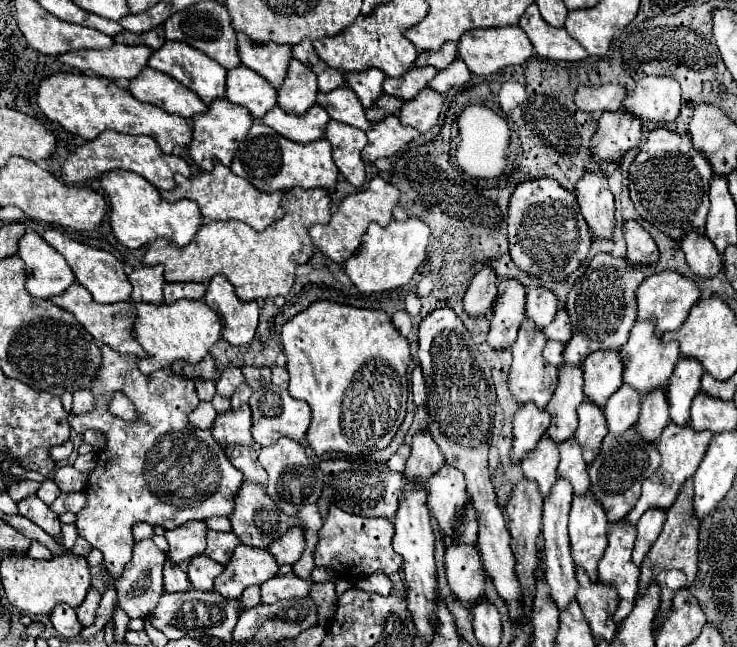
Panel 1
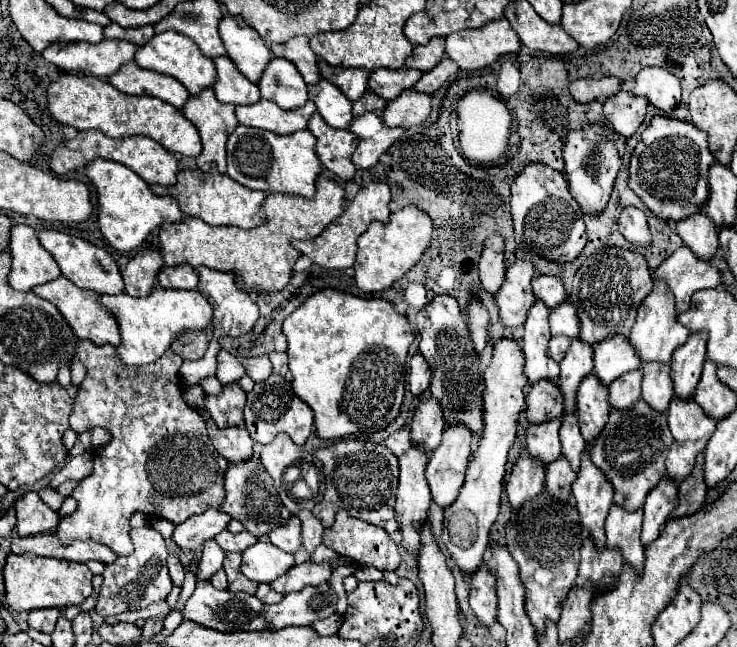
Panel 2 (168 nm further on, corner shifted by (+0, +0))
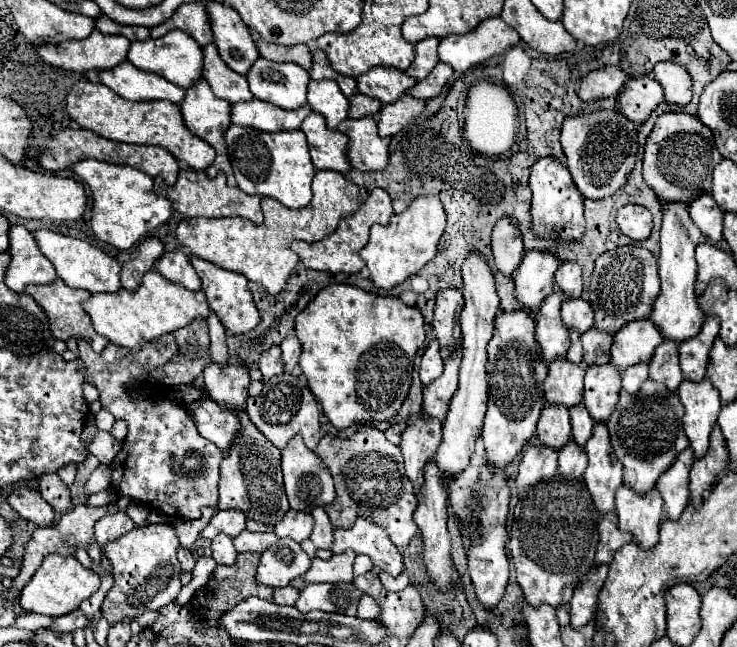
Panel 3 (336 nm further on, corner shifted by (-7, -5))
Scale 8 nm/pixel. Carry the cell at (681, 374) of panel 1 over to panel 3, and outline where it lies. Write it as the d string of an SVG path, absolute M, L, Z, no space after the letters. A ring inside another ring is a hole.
M706 317L702 331L690 341L682 341L682 345L678 345L684 379L702 381L708 365L708 353L716 337L718 337L718 317Z

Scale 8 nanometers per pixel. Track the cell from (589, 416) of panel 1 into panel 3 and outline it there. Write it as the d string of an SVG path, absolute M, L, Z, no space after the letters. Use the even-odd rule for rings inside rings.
M590 365L584 377L584 405L594 421L606 421L618 405L622 373L614 365Z

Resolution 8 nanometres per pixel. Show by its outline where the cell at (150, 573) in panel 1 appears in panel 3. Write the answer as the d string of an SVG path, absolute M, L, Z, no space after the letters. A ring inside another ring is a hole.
M146 525L142 529L132 529L104 545L104 555L108 557L114 575L114 587L102 603L102 615L108 623L118 623L126 617L142 615L144 611L158 611L178 597L182 587L182 569L178 569L176 559L178 547L180 543L172 525Z

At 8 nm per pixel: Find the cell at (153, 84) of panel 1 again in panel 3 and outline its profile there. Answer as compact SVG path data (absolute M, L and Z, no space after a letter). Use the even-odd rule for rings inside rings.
M122 61L114 69L106 69L106 73L98 73L100 81L130 101L154 101L168 99L172 103L180 103L184 99L184 89L158 77L156 73L146 73L134 67L130 61Z

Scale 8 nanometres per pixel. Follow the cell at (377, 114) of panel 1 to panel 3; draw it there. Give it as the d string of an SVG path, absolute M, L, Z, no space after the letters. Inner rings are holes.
M356 93L348 101L350 101L350 117L352 119L358 119L358 117L374 117L380 111L380 107L382 107L380 101L372 99L372 97L364 97L362 93Z

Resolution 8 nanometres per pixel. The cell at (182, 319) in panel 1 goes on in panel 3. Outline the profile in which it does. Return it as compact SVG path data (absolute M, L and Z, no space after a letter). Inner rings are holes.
M158 271L144 273L142 283L136 291L118 289L116 293L94 293L84 301L84 311L90 315L94 329L104 335L108 341L128 347L130 351L138 351L144 343L172 333L180 327L186 327L196 317L206 319L210 313L206 295L202 291L190 291L174 281L168 281Z

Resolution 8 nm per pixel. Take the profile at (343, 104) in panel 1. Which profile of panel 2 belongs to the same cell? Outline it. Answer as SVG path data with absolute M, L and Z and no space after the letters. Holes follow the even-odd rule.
M319 80L317 84L309 86L309 98L315 102L317 112L323 116L323 120L333 128L349 128L353 120L351 102L335 84L327 80Z

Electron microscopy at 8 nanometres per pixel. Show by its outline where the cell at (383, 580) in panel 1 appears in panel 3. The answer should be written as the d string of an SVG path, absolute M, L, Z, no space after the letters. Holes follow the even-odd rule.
M382 573L380 579L382 579L382 585L386 585L386 589L390 591L402 591L406 585L410 585L410 579L406 573L400 573L398 577L390 577L388 573Z

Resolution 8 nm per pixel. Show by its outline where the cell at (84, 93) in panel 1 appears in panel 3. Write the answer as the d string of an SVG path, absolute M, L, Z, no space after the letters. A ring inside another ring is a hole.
M88 79L78 81L70 93L66 109L70 117L88 131L98 133L100 137L114 139L120 143L134 143L134 145L160 145L166 151L170 151L178 161L186 161L190 167L204 171L214 161L214 149L190 133L184 125L180 107L172 101L126 101L118 93L114 93L110 87L102 83L90 83Z

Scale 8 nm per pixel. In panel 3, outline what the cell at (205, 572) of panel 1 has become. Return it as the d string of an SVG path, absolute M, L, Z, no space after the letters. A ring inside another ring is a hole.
M218 535L212 539L212 557L216 559L216 563L220 565L234 565L238 551L232 545L232 539L228 535Z

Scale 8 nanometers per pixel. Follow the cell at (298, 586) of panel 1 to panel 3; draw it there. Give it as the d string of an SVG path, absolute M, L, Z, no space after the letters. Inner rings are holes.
M344 551L340 555L332 555L328 561L312 559L312 567L290 585L302 591L310 583L352 583L352 565L354 565L354 551Z

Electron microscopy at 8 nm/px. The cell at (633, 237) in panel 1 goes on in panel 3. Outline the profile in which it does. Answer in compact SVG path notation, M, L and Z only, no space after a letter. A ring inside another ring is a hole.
M624 205L616 215L618 229L632 241L642 241L652 231L652 215L642 205Z

